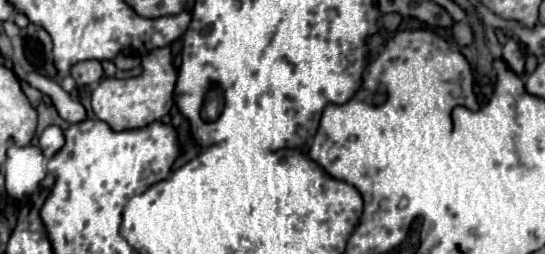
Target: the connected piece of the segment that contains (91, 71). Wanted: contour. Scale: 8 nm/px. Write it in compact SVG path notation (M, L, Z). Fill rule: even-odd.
M80 61L72 65L70 75L76 79L78 85L94 85L102 79L104 71L102 71L100 61Z

